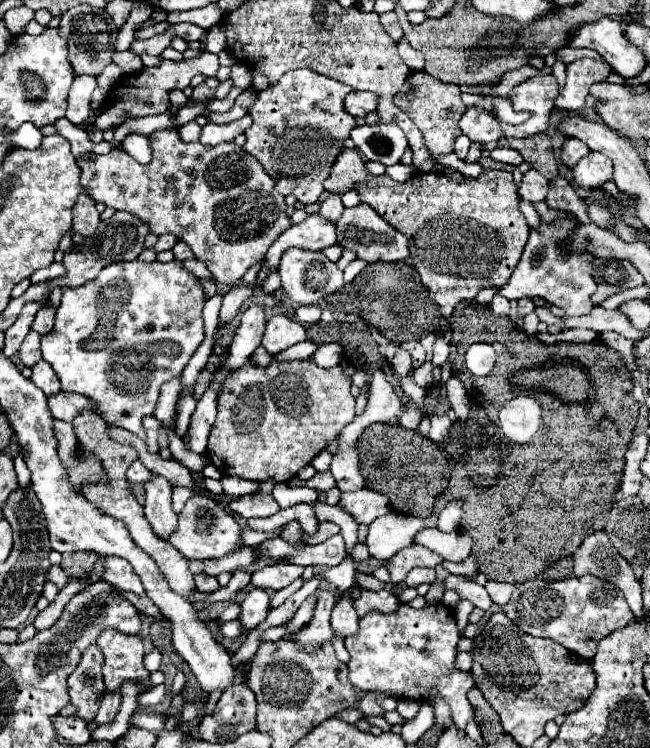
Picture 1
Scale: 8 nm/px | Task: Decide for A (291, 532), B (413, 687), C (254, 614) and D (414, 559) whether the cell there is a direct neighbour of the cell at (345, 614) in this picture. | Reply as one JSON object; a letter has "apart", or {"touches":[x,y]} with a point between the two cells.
{"A":"apart","B":{"touches":[357,630]},"C":"apart","D":"apart"}

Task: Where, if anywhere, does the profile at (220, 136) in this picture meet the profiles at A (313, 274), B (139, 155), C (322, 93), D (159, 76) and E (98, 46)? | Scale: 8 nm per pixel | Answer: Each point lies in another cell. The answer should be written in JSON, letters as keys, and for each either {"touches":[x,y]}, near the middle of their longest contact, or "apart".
{"A":"apart","B":"apart","C":{"touches":[250,123]},"D":"apart","E":"apart"}

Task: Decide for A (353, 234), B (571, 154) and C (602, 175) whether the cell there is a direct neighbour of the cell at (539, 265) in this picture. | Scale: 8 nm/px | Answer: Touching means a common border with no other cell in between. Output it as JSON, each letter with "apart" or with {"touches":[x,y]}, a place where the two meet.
{"A":"apart","B":"apart","C":"apart"}

